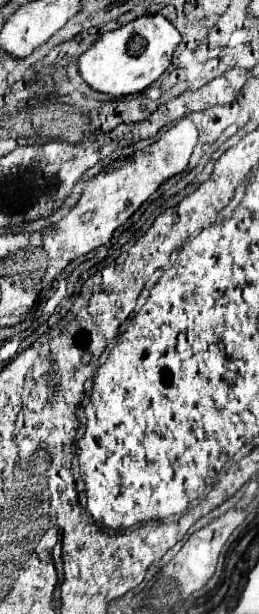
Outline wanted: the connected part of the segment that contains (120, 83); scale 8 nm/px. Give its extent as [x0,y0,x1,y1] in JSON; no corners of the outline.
[79,16,181,96]

